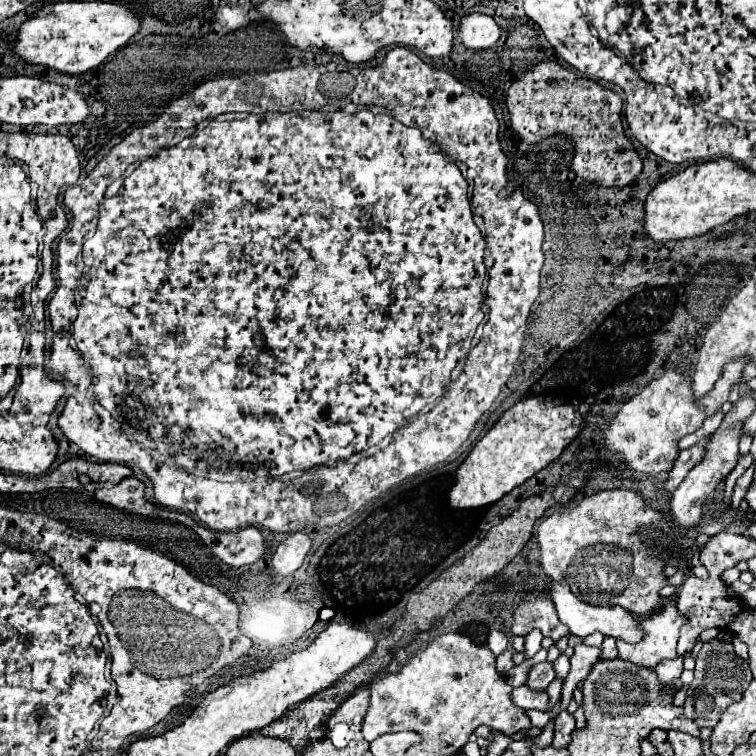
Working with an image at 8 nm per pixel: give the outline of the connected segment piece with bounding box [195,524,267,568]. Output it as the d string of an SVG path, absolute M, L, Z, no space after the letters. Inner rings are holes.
M198 524L195 532L201 539L219 538L219 542L205 542L205 546L231 568L249 566L257 562L267 550L267 542L261 530L255 526L243 528L237 532L215 533Z

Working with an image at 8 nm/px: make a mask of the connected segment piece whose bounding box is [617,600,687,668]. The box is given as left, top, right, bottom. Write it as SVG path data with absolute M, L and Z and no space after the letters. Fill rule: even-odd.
M669 600L663 608L655 610L655 614L641 620L641 642L629 644L617 640L619 658L647 668L655 668L663 658L677 658L677 638L683 624L687 624L687 618L677 610L677 602Z

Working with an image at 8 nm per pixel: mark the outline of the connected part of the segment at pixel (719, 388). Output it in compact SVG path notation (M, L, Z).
M729 362L723 370L723 376L705 396L705 400L695 402L691 394L691 378L683 378L675 370L667 370L659 380L647 384L641 394L633 396L629 402L623 404L621 412L605 430L605 448L625 456L625 464L629 464L629 468L637 472L653 476L669 472L679 456L679 440L701 428L703 420L713 416L729 400L729 392L741 380L741 376L743 364Z

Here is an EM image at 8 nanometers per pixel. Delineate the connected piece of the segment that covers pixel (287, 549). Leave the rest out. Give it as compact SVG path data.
M295 532L283 544L277 546L271 558L271 566L277 574L291 576L295 570L301 568L309 550L311 550L311 538L303 532Z

